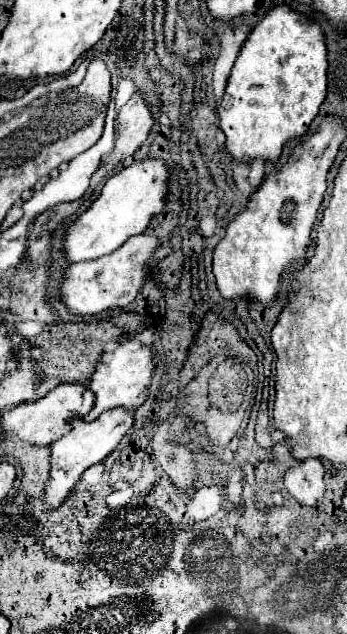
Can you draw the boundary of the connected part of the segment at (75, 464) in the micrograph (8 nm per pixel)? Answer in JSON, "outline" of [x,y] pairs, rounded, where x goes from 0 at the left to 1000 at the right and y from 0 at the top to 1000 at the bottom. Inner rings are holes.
{"outline":[[[331,644],[331,647],[297,650],[268,666],[205,662],[199,669],[205,669],[205,678],[176,694],[164,694],[141,703],[141,710],[147,710],[147,722],[141,722],[147,738],[141,738],[141,754],[130,760],[130,770],[124,770],[124,795],[130,795],[135,804],[164,801],[193,785],[193,779],[205,776],[205,770],[216,767],[228,751],[251,738],[262,738],[268,732],[291,729],[314,713],[326,713],[337,707],[337,700],[360,688],[360,681],[378,675],[383,656],[378,656],[372,647]]]}

